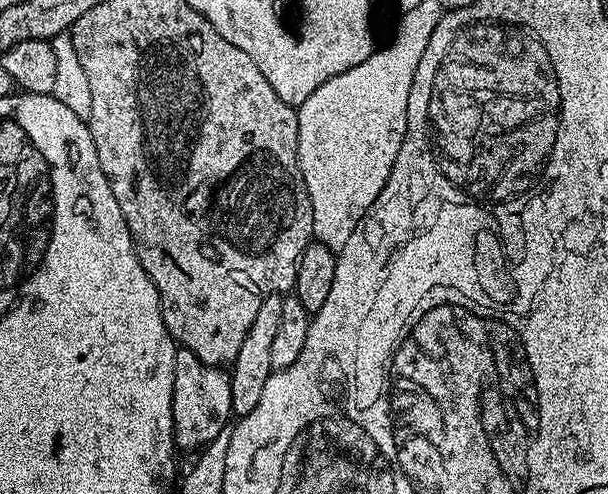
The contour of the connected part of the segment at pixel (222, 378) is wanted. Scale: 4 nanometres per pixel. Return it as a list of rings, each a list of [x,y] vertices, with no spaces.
[[[175,349],[174,387],[172,388],[175,447],[179,451],[201,451],[209,446],[212,440],[216,440],[216,436],[220,436],[222,430],[227,429],[231,418],[232,388],[229,373],[221,366],[204,364],[191,350]]]

